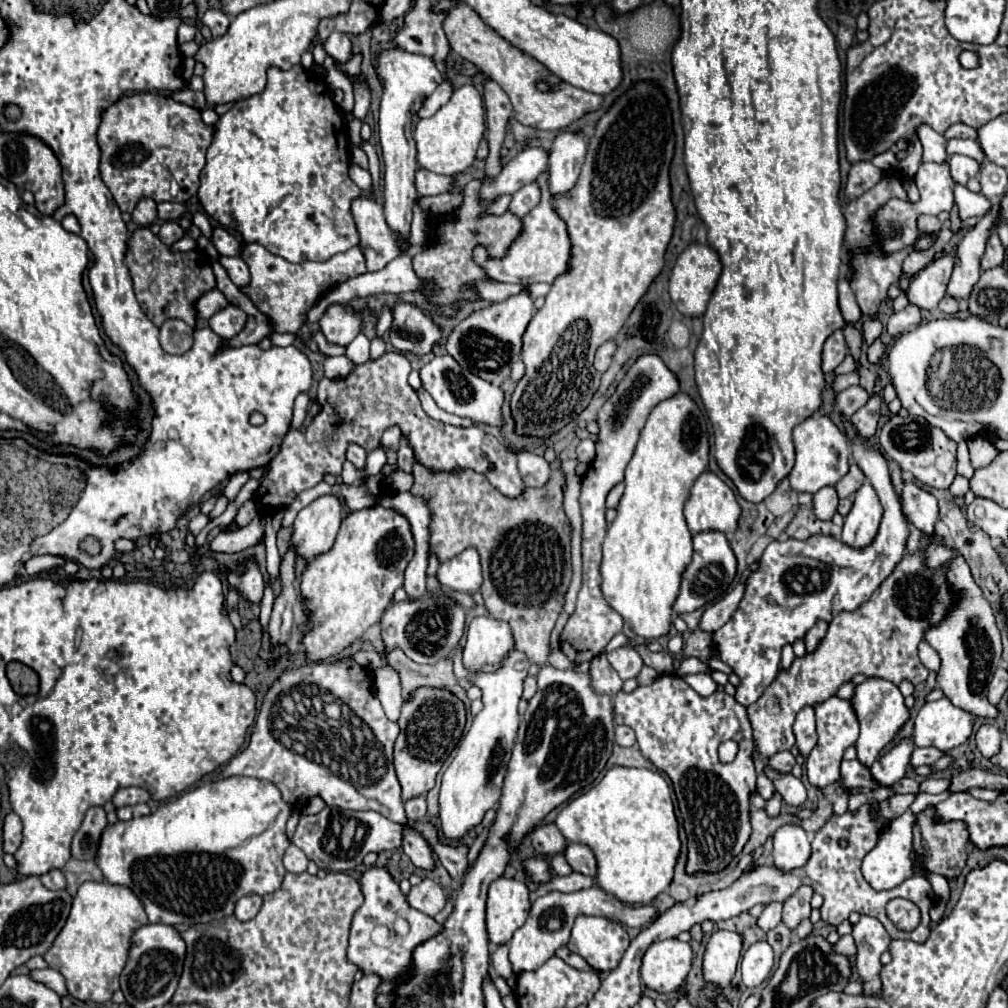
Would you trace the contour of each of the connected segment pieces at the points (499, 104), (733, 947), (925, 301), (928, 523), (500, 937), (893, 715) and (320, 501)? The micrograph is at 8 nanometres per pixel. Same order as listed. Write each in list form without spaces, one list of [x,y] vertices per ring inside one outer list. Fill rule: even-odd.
[[[493,80],[485,82],[483,98],[487,108],[487,140],[489,140],[489,156],[485,160],[485,170],[487,176],[495,176],[501,170],[499,150],[505,138],[507,120],[513,114],[513,106],[509,102],[509,96]]]
[[[715,930],[705,946],[703,980],[713,988],[731,986],[741,960],[743,934],[733,930]]]
[[[943,256],[935,262],[927,264],[923,270],[919,270],[907,290],[909,302],[917,304],[923,310],[937,308],[941,298],[945,296],[953,266],[955,266],[955,258]]]
[[[905,476],[905,490],[901,494],[903,512],[913,526],[917,526],[925,534],[935,534],[935,524],[939,522],[939,506],[937,498],[919,486],[915,486],[909,476]]]
[[[497,878],[489,886],[487,934],[493,944],[507,944],[517,928],[523,926],[531,910],[529,888],[521,880]]]
[[[869,678],[863,684],[859,684],[851,702],[861,724],[861,734],[855,742],[857,758],[865,768],[871,768],[873,762],[881,756],[881,750],[887,744],[891,744],[891,740],[899,734],[899,730],[905,726],[911,714],[909,714],[909,708],[905,706],[905,698],[899,692],[899,688],[893,682],[881,680],[881,678]]]
[[[327,494],[315,498],[293,522],[291,544],[295,546],[295,552],[307,560],[327,552],[335,542],[341,520],[343,508],[337,496]]]

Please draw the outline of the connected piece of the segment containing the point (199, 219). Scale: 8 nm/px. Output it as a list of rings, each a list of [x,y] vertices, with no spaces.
[[[195,212],[193,214],[193,224],[203,232],[203,236],[205,238],[213,238],[213,234],[209,234],[209,230],[213,230],[213,226],[211,226],[211,222],[209,222],[209,218],[203,214],[203,212]]]

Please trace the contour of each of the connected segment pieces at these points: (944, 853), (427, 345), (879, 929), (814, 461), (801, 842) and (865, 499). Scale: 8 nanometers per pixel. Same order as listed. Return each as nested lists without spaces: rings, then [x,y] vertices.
[[[929,808],[917,816],[917,822],[913,828],[913,850],[915,850],[915,856],[923,860],[923,866],[929,872],[941,874],[947,880],[955,880],[965,868],[967,846],[969,846],[969,838],[967,838],[967,830],[963,822],[941,824],[935,820],[935,808]]]
[[[409,302],[397,304],[391,312],[393,324],[389,328],[389,342],[393,344],[393,348],[397,352],[407,352],[415,356],[431,354],[443,332],[433,316]]]
[[[861,916],[861,920],[853,926],[853,938],[857,944],[857,970],[863,978],[863,994],[881,994],[881,954],[889,948],[891,936],[883,928],[877,918]]]
[[[815,412],[807,420],[803,420],[793,430],[793,442],[795,442],[795,454],[797,454],[795,466],[789,474],[789,482],[793,490],[815,494],[823,486],[835,486],[849,472],[849,456],[851,456],[849,442],[829,416]]]
[[[783,824],[773,834],[773,864],[785,872],[803,866],[811,856],[811,842],[799,824]]]
[[[865,482],[855,492],[853,508],[845,518],[841,540],[855,548],[867,546],[877,534],[881,516],[883,516],[883,506],[877,498],[877,492],[869,482]]]

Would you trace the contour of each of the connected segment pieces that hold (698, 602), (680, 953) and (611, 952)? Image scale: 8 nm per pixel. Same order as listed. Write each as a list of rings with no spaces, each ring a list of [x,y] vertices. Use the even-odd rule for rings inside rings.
[[[707,530],[707,532],[699,532],[693,536],[693,560],[689,562],[689,566],[685,568],[683,576],[681,576],[681,592],[673,604],[673,610],[677,614],[683,612],[693,612],[705,604],[713,604],[719,598],[723,598],[729,590],[729,584],[735,578],[735,570],[737,570],[737,560],[733,556],[733,550],[729,548],[729,542],[725,538],[723,532],[717,530]]]
[[[663,940],[655,942],[643,956],[641,980],[649,990],[659,994],[675,992],[687,978],[693,962],[693,952],[687,942]]]
[[[579,916],[567,944],[567,948],[583,956],[597,974],[617,968],[627,946],[629,934],[625,926],[597,916]]]

